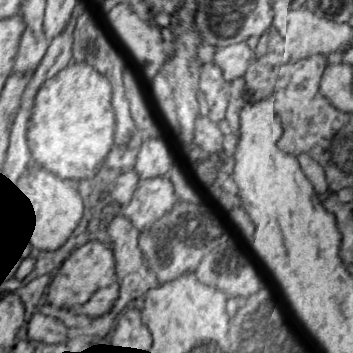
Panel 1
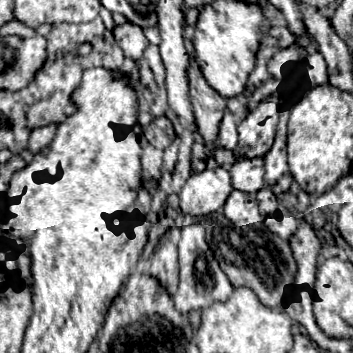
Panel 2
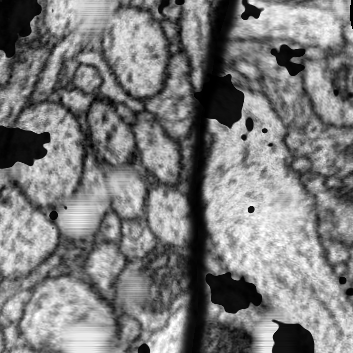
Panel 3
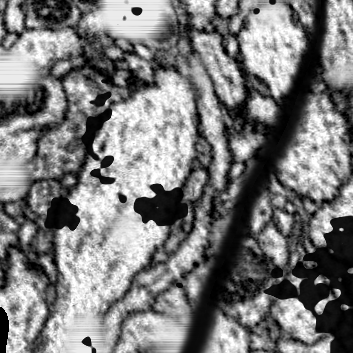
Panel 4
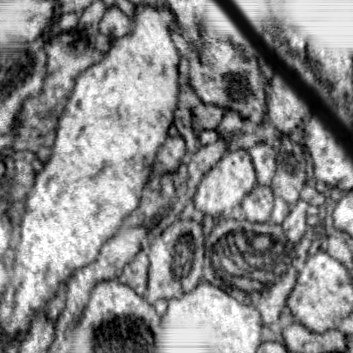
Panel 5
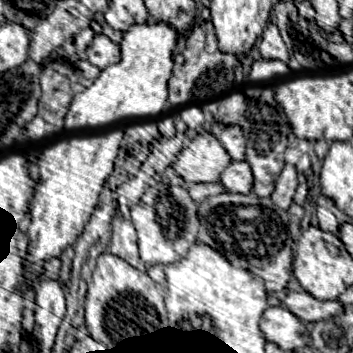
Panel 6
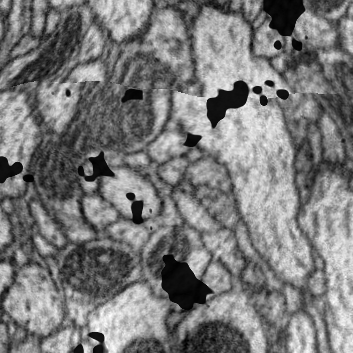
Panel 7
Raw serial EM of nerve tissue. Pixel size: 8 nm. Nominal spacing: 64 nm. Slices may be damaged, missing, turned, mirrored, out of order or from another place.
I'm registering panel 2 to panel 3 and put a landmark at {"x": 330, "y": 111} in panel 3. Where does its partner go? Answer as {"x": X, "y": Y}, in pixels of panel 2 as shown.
{"x": 18, "y": 80}

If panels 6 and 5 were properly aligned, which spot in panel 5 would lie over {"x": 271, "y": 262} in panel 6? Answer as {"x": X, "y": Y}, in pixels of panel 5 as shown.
{"x": 271, "y": 290}

